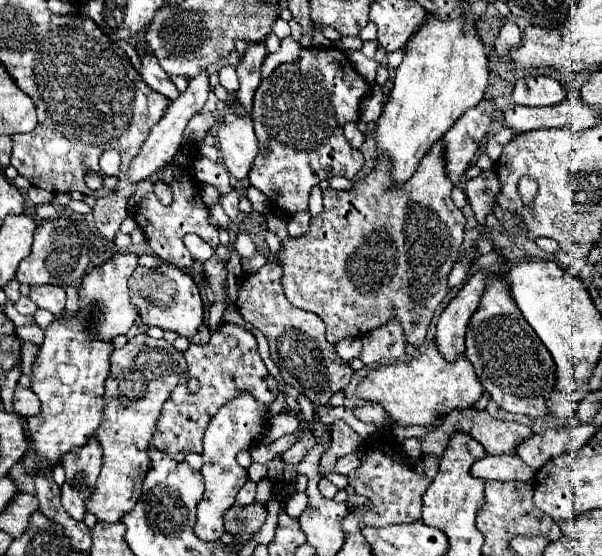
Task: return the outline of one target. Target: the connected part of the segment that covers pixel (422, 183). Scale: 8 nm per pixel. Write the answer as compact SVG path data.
M440 139L420 159L414 175L398 185L390 175L390 157L382 155L374 171L366 179L358 179L352 191L336 191L328 187L324 191L324 211L312 219L310 231L298 239L290 237L282 243L284 293L294 307L312 311L326 323L326 339L330 343L338 343L344 337L362 337L384 325L392 315L390 307L396 309L408 343L414 347L424 343L434 309L448 293L448 273L458 259L466 223L462 211L450 199L454 183L448 177L446 165L446 143Z

